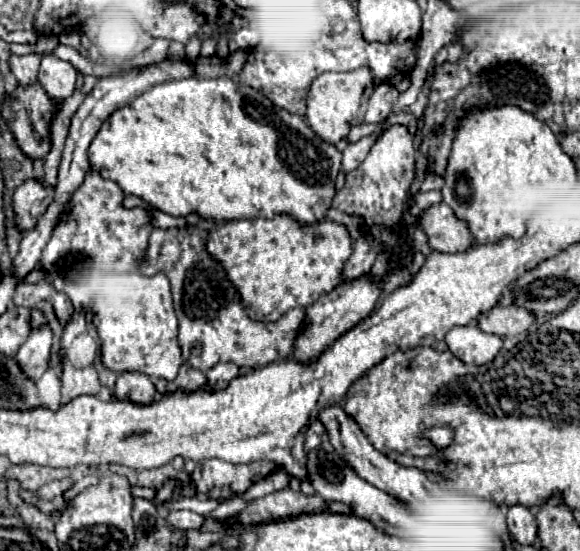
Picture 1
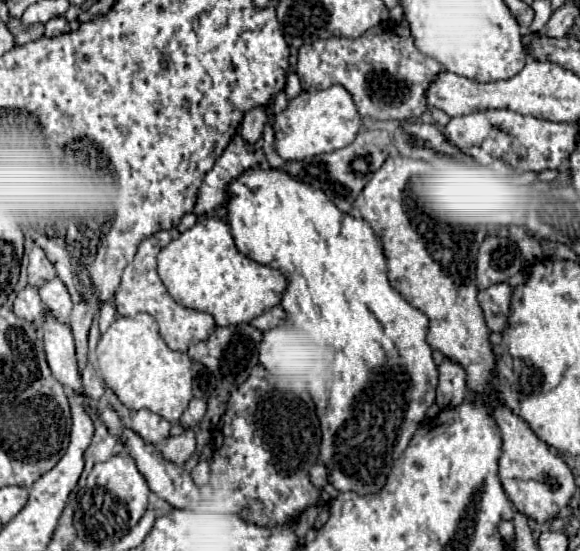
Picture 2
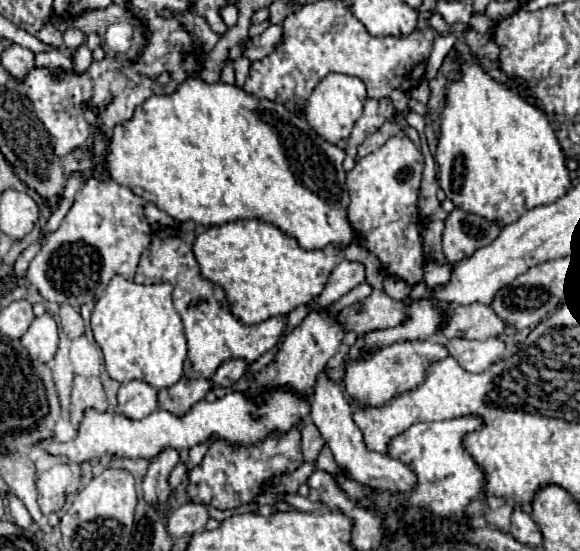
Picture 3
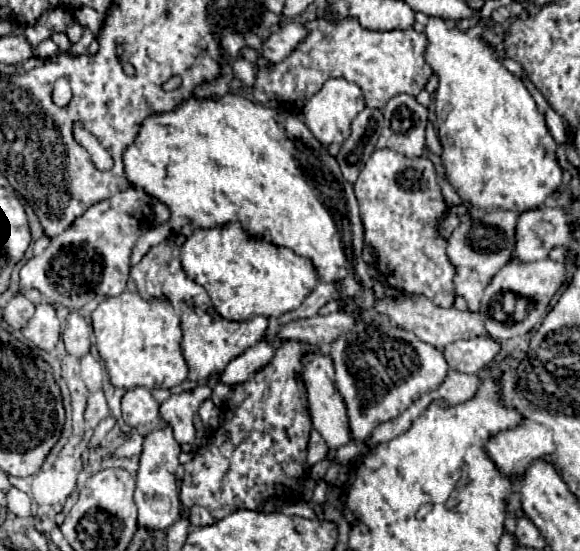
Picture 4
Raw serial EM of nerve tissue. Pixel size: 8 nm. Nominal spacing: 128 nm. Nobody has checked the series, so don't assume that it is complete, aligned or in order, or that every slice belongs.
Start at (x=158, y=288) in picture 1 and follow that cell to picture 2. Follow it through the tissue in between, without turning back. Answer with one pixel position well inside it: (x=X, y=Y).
(x=144, y=373)

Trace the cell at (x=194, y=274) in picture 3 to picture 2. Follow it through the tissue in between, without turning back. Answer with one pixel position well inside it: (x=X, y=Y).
(x=142, y=291)

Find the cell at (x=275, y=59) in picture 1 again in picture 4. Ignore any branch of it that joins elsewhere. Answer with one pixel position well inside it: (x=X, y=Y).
(x=383, y=63)

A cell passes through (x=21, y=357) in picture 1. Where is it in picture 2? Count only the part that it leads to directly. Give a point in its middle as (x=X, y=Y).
(x=57, y=300)

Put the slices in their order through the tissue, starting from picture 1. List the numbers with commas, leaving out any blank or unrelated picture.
1, 3, 4, 2

